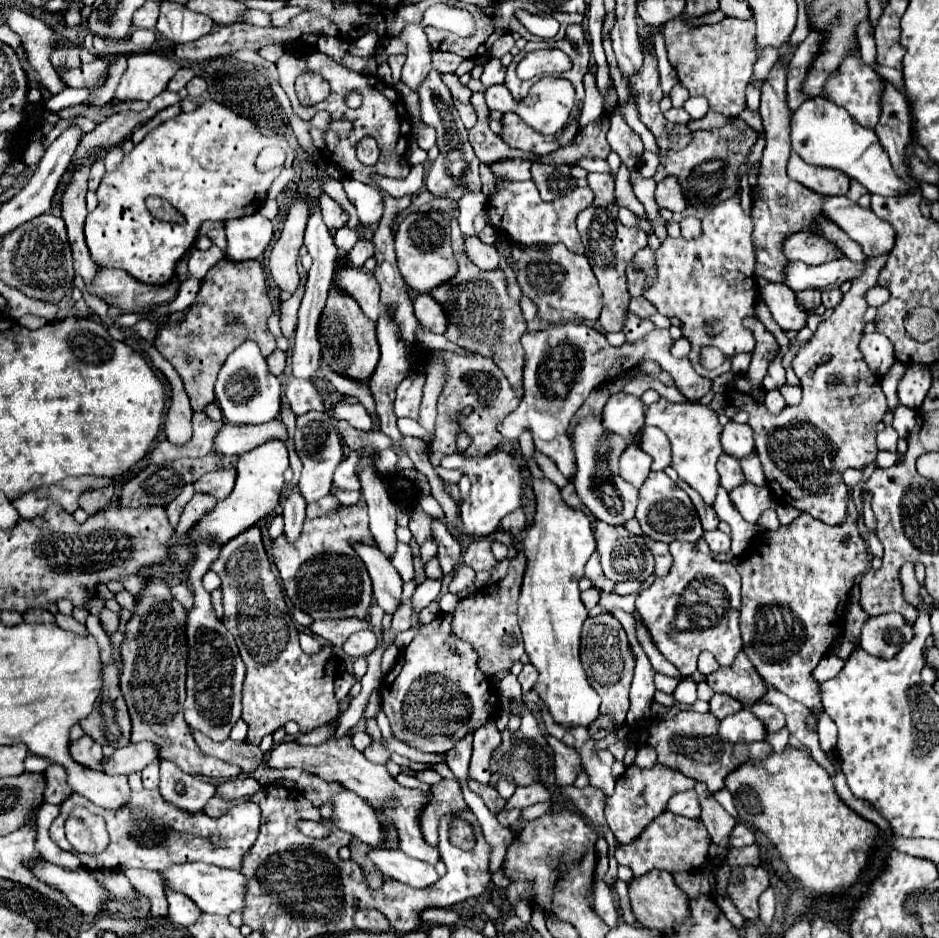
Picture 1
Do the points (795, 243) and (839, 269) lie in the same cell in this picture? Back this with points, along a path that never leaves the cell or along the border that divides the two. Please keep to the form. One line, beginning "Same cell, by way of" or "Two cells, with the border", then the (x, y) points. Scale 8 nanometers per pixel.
Two cells, with the border (787, 261), (802, 261), (806, 264), (818, 265), (823, 264), (824, 262), (831, 262), (832, 260), (842, 258)

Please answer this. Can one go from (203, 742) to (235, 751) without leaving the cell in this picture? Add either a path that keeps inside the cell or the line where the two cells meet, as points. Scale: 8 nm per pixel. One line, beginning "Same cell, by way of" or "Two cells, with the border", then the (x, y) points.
Same cell, by way of (219, 751)

